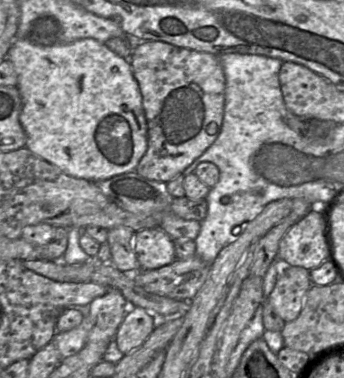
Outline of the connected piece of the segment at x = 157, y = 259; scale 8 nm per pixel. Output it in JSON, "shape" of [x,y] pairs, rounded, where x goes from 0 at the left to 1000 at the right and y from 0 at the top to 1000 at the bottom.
{"shape":[[[459,601],[398,611],[387,653],[410,714],[459,712],[512,688],[503,635]]]}

